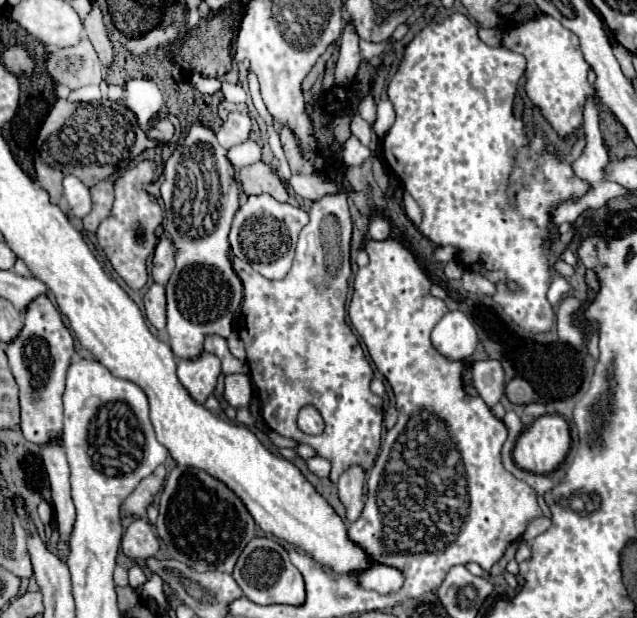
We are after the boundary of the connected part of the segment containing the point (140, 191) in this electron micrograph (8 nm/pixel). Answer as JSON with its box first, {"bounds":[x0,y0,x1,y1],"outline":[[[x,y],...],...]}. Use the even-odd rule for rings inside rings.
{"bounds":[96,161,162,289],"outline":[[[142,161],[134,169],[128,169],[116,183],[116,201],[112,215],[104,219],[96,231],[98,243],[104,249],[108,261],[116,269],[116,273],[132,287],[142,289],[148,281],[146,261],[154,253],[156,247],[156,227],[162,223],[162,209],[156,199],[146,191],[146,187],[154,181],[154,163]]]}

